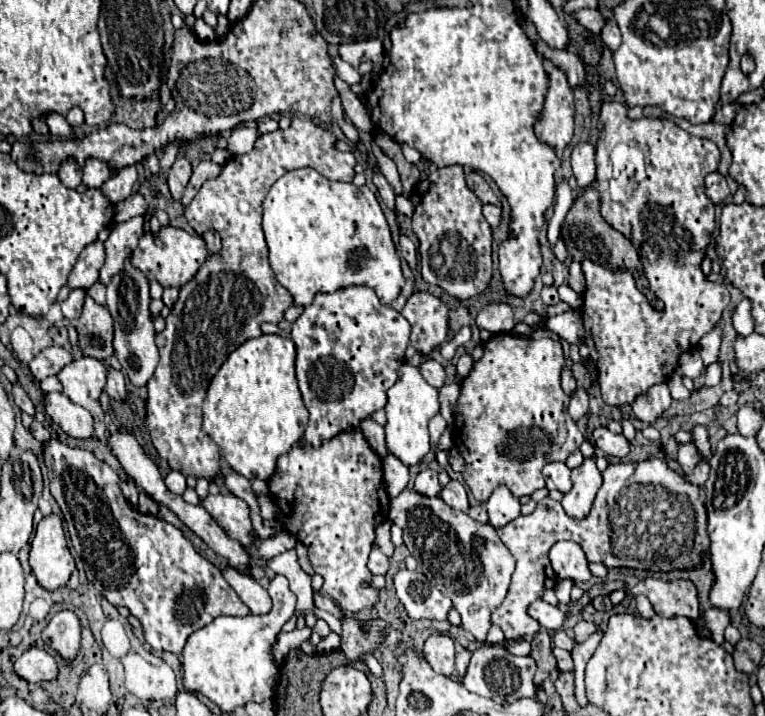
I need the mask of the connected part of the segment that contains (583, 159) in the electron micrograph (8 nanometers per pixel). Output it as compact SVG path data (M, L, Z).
M579 141L571 153L571 167L579 187L589 187L595 181L595 145Z

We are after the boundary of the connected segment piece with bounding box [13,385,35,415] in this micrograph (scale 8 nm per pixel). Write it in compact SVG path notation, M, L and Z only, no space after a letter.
M15 385L15 387L13 387L13 399L15 399L15 405L21 407L21 411L25 411L25 413L29 413L29 415L35 413L35 407L33 407L31 399L29 399L29 395L23 391L21 385Z

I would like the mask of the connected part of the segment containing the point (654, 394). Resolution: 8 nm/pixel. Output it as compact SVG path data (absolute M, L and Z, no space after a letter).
M663 383L663 385L655 385L655 389L649 389L643 397L637 397L635 405L631 407L639 421L651 425L663 415L663 411L669 409L669 405L671 405L671 395L667 385Z

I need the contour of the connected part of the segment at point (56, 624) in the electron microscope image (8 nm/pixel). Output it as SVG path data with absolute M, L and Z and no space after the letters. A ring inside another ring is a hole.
M59 611L49 621L49 625L43 629L43 641L59 651L65 659L73 659L79 651L79 639L81 639L81 625L75 611Z

